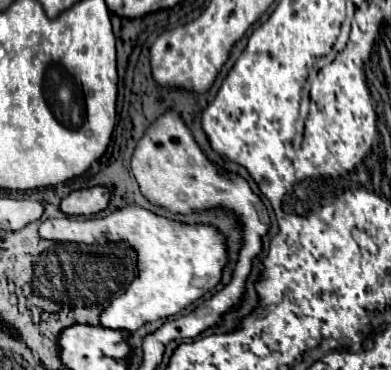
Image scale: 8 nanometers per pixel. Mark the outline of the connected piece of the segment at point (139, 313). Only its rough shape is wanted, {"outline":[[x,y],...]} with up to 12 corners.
{"outline":[[142,206],[50,218],[40,236],[138,254],[102,314],[112,330],[174,316],[222,280],[226,238]]}

